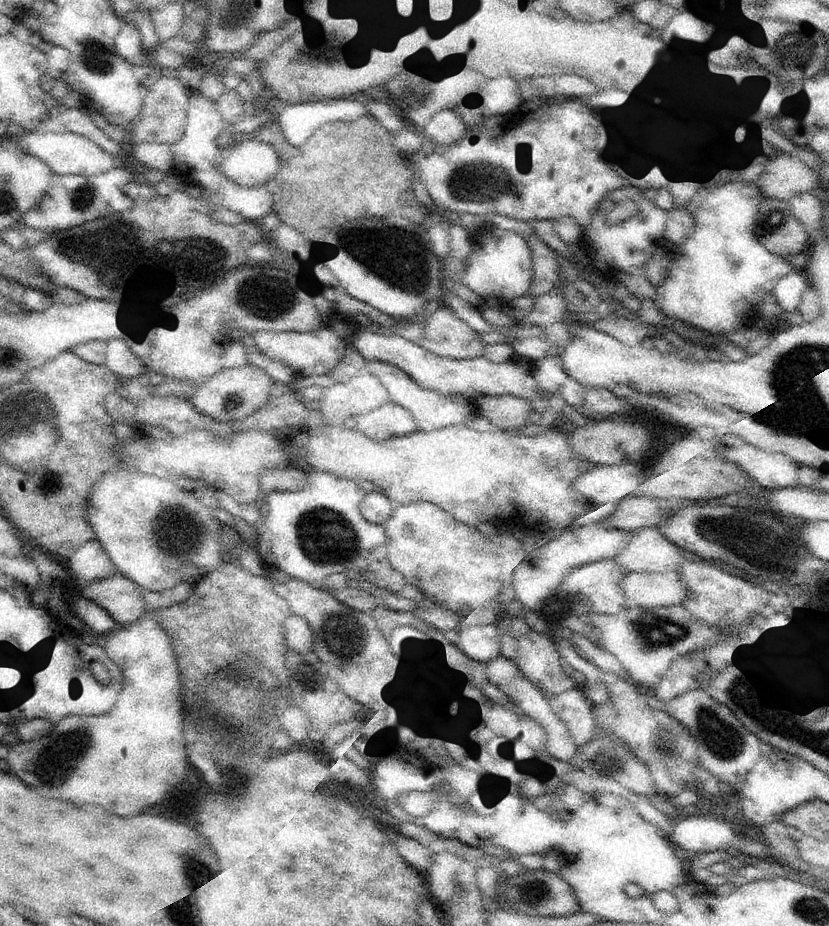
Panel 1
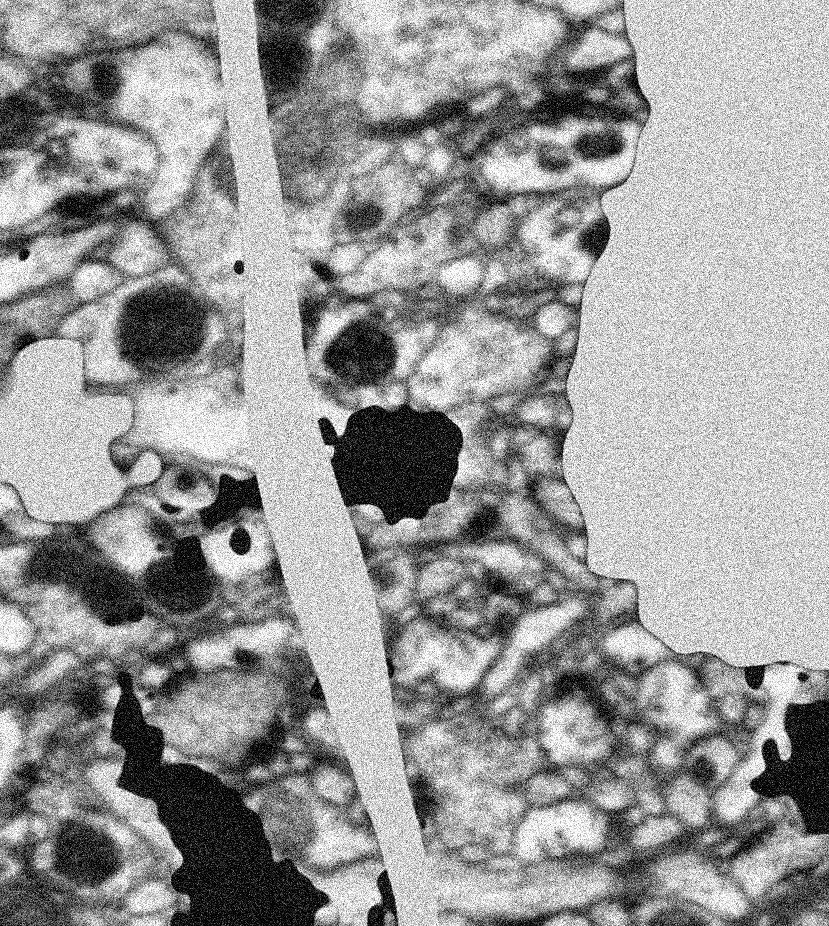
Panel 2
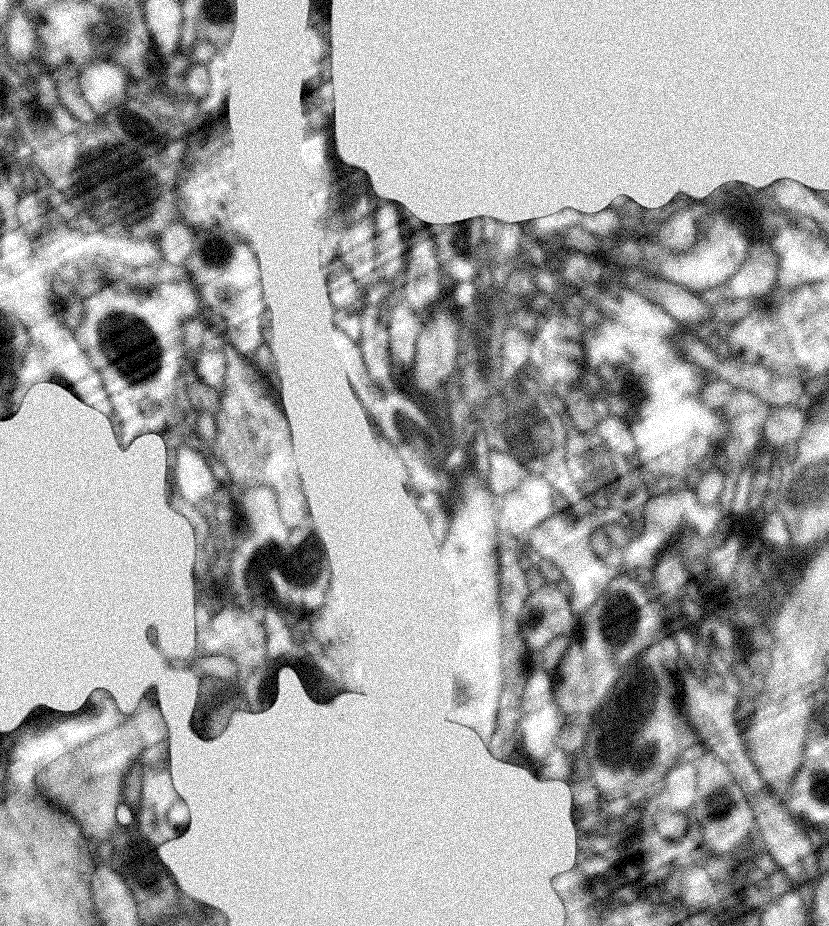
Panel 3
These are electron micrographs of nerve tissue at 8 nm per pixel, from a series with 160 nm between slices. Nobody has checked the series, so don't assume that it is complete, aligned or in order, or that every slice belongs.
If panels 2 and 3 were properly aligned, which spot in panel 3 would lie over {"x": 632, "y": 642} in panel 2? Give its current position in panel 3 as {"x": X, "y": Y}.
{"x": 554, "y": 243}

